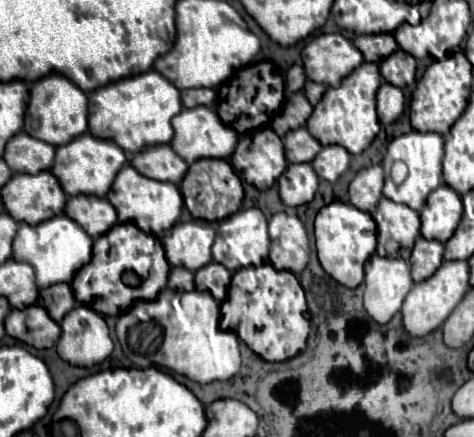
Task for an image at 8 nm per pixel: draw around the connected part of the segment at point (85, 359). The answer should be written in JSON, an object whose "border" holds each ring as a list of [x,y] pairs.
{"border":[[[87,306],[73,308],[61,320],[59,356],[73,366],[93,366],[103,362],[113,350],[105,320]]]}

